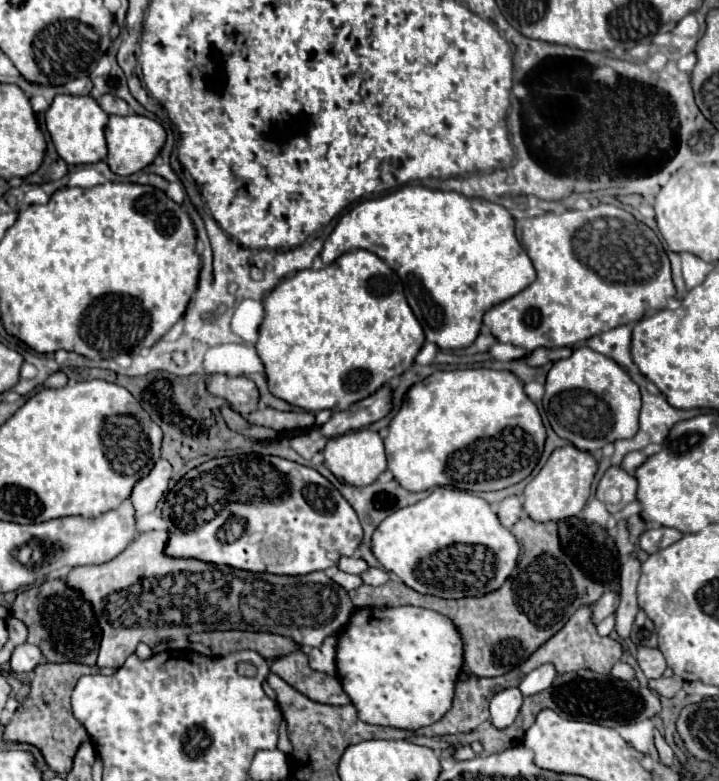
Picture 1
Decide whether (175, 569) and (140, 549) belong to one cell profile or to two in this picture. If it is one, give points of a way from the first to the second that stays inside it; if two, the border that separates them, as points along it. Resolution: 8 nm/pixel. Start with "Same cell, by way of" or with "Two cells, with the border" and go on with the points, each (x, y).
Same cell, by way of (155, 567)

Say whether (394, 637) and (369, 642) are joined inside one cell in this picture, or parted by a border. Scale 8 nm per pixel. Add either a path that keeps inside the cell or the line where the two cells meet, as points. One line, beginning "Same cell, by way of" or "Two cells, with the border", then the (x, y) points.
Same cell, by way of (382, 639)

